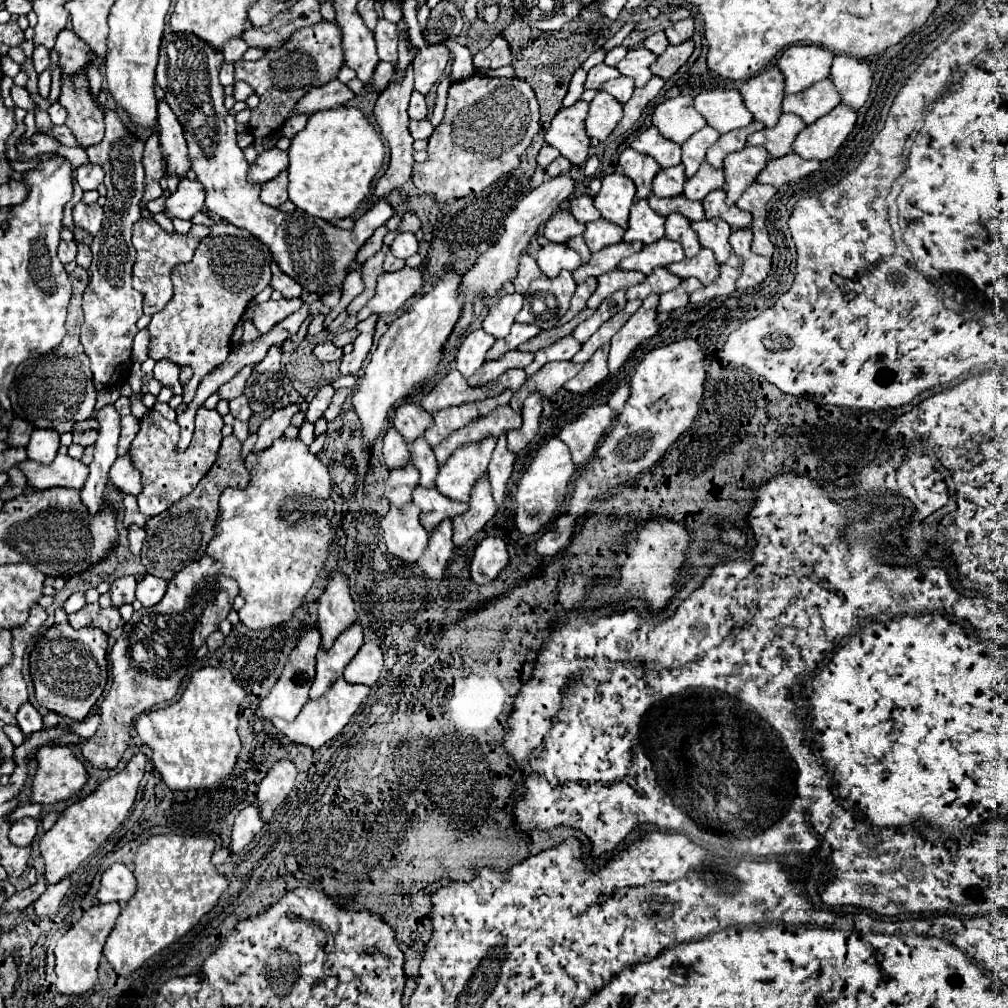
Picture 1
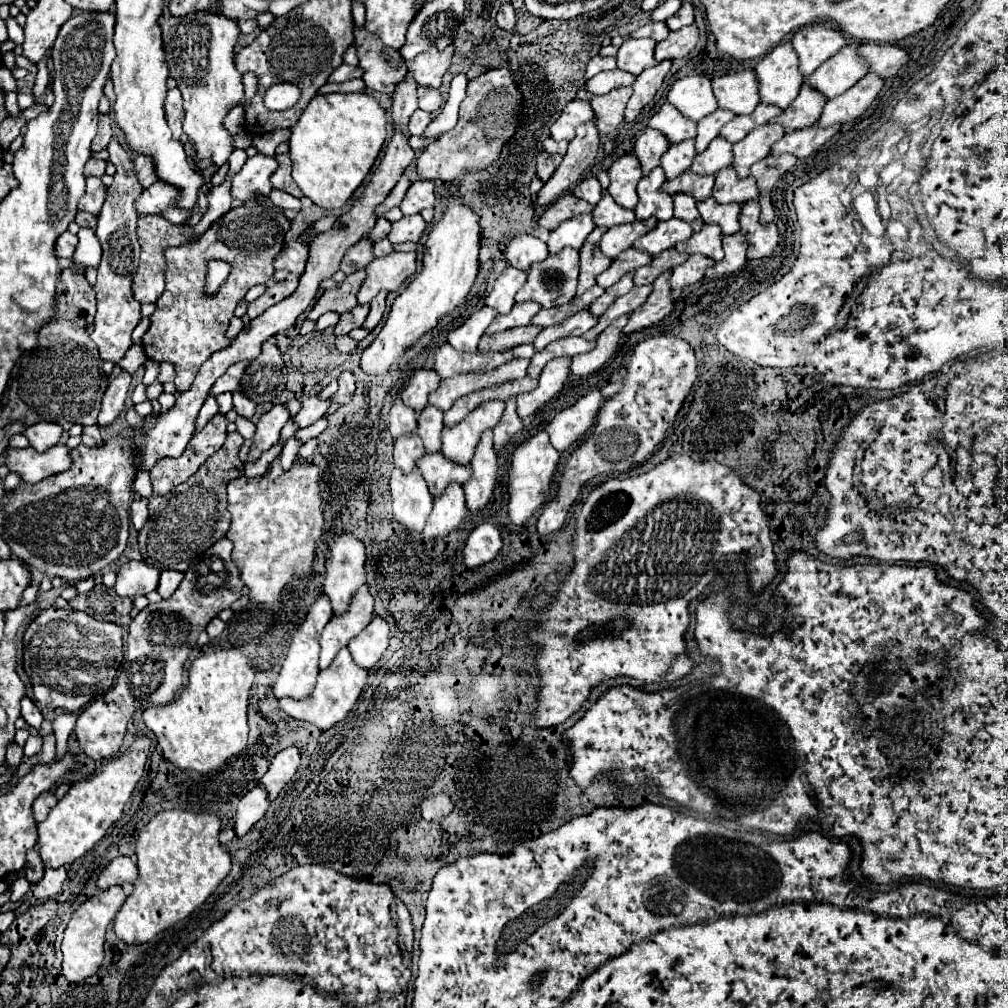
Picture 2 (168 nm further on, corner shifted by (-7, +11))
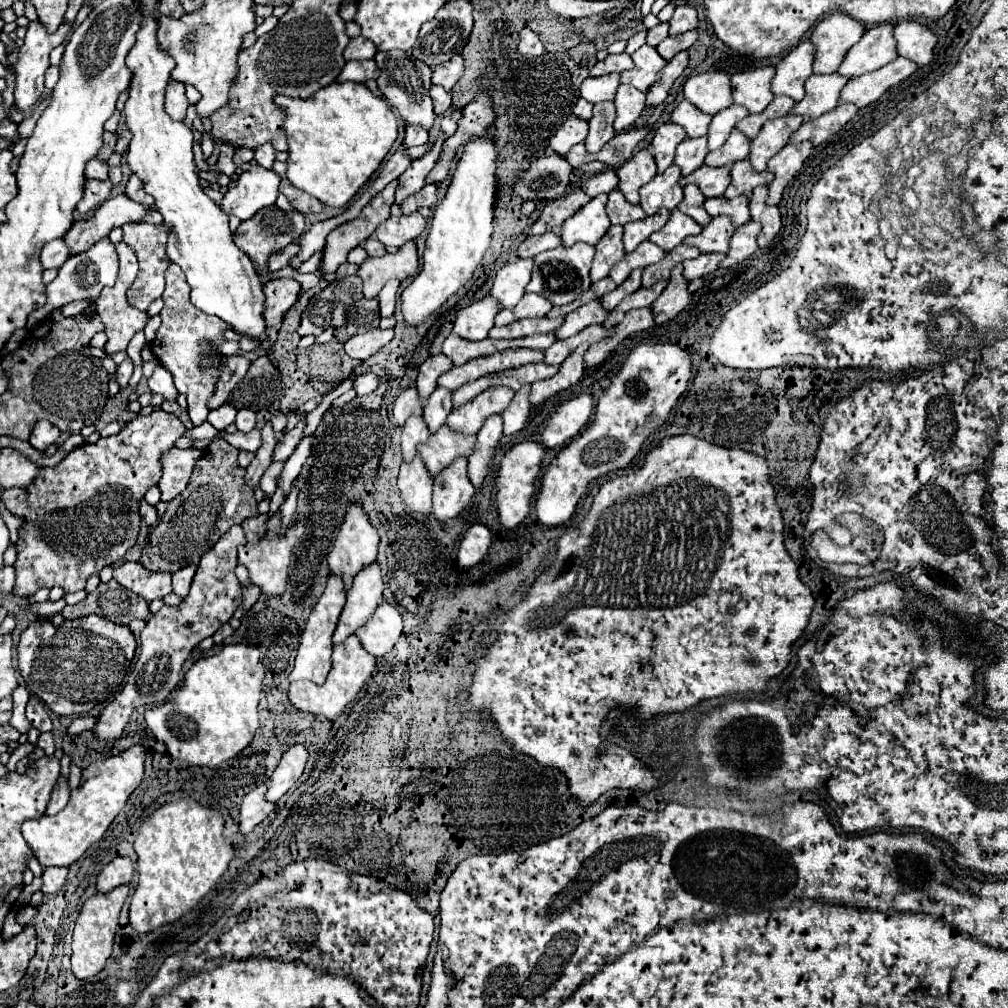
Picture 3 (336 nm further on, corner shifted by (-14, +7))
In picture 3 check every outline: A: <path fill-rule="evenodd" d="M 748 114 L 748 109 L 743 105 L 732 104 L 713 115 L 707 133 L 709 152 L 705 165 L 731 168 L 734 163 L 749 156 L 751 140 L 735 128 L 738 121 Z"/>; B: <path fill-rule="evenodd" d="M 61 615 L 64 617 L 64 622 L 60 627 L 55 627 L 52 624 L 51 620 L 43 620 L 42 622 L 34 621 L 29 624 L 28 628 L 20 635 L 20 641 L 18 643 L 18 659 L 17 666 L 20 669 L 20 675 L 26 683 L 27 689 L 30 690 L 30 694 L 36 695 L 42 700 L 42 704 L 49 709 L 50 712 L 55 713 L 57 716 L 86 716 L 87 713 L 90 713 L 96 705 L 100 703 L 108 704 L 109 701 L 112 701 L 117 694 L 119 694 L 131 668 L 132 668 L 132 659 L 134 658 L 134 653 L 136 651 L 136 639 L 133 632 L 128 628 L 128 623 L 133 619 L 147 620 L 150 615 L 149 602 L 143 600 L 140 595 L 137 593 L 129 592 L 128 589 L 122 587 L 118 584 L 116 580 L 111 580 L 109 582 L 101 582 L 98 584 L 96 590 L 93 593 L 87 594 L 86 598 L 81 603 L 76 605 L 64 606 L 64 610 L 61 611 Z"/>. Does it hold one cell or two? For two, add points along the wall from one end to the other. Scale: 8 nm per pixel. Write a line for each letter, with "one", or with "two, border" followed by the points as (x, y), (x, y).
A: two, border (735, 128), (718, 148), (709, 151)
B: two, border (64, 620), (75, 619), (88, 614), (97, 614), (113, 622), (120, 622), (126, 625)

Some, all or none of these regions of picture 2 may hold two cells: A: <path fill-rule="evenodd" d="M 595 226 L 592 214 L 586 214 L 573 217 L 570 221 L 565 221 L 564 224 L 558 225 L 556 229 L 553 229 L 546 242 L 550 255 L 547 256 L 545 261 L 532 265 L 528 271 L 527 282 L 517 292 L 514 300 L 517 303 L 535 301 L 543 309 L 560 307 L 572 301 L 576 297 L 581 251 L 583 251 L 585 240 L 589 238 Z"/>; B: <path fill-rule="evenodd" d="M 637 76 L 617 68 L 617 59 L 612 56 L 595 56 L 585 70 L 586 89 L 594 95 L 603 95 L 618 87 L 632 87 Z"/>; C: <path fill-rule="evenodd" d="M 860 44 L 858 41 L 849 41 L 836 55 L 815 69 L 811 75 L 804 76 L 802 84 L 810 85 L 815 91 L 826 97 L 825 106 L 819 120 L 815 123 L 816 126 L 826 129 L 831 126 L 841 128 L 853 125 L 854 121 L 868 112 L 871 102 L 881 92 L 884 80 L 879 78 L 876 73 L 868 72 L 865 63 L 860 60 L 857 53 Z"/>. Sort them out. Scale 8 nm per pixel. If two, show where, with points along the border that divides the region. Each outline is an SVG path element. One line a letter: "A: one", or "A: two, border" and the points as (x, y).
A: two, border (580, 251), (571, 246), (565, 246), (559, 252), (550, 254)
B: two, border (616, 68), (602, 70), (586, 80)
C: two, border (867, 72), (841, 94), (826, 100)

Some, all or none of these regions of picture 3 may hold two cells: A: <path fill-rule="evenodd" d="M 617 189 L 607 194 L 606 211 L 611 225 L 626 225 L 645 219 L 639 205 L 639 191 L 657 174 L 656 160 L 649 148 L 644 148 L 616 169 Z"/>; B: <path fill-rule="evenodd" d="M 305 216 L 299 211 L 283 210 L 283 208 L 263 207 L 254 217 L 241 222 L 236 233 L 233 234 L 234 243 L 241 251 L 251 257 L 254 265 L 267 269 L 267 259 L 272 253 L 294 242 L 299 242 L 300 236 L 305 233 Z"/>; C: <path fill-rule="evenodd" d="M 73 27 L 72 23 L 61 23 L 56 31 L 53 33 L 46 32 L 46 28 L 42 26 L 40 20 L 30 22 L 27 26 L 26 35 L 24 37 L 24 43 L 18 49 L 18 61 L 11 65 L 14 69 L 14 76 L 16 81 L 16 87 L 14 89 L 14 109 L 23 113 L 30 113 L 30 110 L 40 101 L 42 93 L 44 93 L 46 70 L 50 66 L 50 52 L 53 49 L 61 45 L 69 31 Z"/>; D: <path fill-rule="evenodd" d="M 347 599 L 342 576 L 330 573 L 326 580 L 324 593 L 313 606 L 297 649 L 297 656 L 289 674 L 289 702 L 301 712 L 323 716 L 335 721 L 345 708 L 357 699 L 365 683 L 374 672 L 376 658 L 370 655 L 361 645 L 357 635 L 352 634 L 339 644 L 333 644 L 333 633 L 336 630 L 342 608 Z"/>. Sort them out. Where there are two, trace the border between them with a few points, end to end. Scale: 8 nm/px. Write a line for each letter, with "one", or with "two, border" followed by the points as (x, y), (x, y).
A: two, border (617, 187), (630, 202), (638, 204)
B: one
C: one
D: two, border (334, 645), (330, 656), (331, 668), (323, 683), (317, 684), (307, 679), (291, 682)

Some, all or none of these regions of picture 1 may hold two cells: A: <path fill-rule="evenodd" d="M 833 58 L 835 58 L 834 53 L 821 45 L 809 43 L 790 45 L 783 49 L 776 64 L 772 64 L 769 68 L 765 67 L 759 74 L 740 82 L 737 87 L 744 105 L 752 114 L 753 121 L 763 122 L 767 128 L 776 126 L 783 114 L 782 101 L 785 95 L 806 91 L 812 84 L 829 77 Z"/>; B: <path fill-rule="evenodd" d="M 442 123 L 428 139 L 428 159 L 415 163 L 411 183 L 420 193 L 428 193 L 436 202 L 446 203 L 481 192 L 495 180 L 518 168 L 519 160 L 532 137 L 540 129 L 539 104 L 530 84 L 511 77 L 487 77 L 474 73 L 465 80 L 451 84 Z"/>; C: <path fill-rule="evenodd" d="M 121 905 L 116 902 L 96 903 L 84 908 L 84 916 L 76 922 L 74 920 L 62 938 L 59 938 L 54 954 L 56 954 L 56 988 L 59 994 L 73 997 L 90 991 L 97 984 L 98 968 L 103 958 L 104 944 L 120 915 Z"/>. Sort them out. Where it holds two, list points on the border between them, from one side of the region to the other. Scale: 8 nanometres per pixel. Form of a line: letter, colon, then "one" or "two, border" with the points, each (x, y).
A: two, border (776, 64), (784, 79), (785, 94)
B: one
C: one

